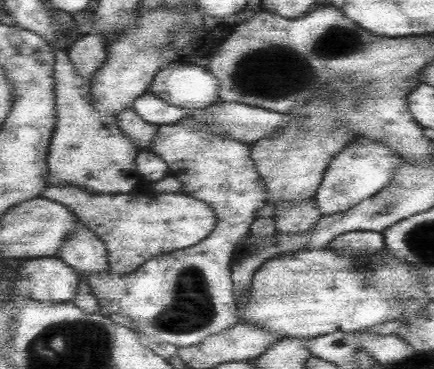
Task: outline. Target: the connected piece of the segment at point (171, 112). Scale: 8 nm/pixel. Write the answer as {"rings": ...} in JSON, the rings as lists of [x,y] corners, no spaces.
{"rings":[[[146,92],[146,96],[140,96],[134,100],[134,112],[138,116],[142,116],[142,120],[146,120],[148,124],[154,124],[154,126],[162,126],[162,124],[176,124],[180,120],[184,120],[190,112],[186,108],[180,108],[180,106],[174,106],[174,104],[168,104],[166,100],[154,96],[152,92]]]}

